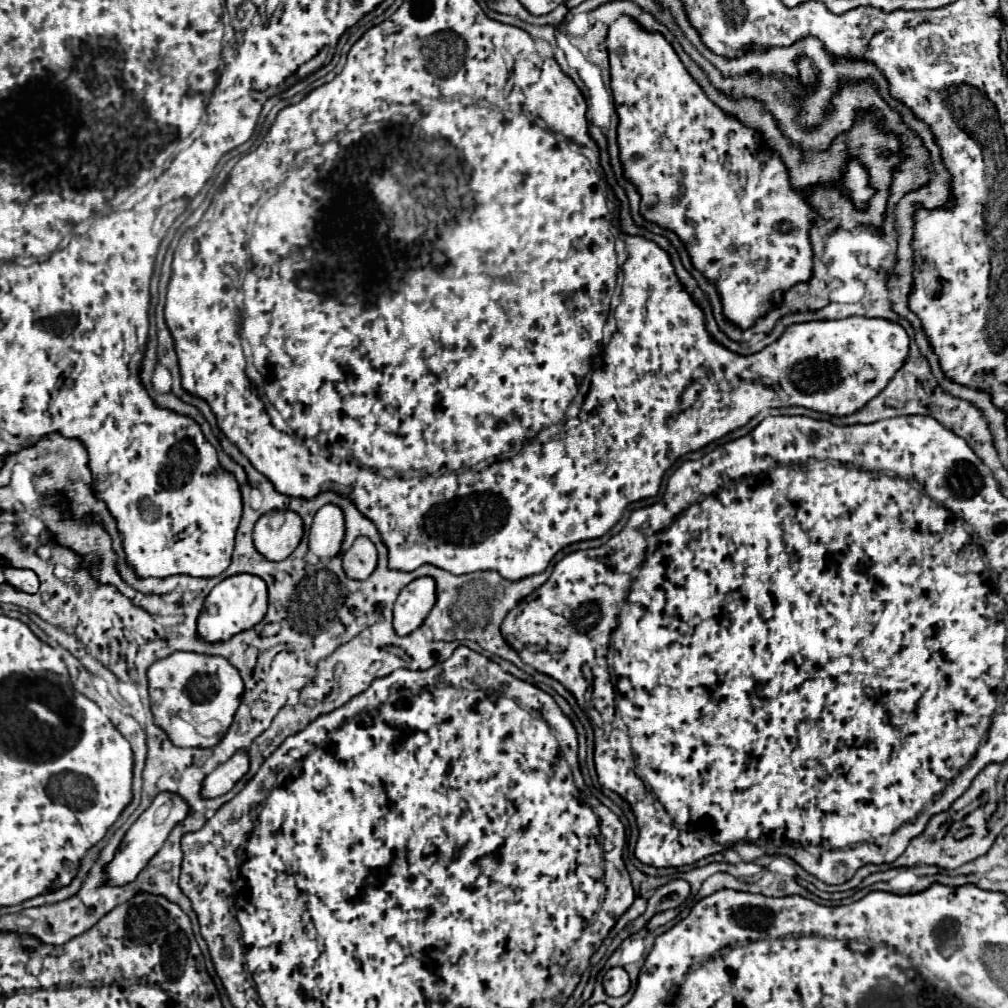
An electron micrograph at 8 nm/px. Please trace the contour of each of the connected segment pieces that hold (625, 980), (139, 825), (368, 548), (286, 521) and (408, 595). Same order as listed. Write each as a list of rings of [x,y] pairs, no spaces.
[[[613,967],[605,973],[603,977],[603,987],[605,987],[605,993],[611,995],[611,997],[621,997],[627,993],[629,989],[629,975],[623,967]]]
[[[159,793],[153,799],[151,807],[147,811],[143,811],[141,817],[131,825],[131,829],[125,833],[125,837],[123,837],[123,841],[119,845],[119,851],[105,865],[105,885],[121,887],[121,885],[127,885],[127,883],[135,881],[137,875],[141,873],[141,869],[163,847],[163,843],[169,837],[171,829],[187,817],[187,811],[189,811],[189,807],[187,807],[187,803],[179,795],[175,795],[175,793]]]
[[[357,537],[343,555],[343,571],[351,579],[367,579],[377,565],[377,549],[367,537]]]
[[[269,511],[259,517],[253,529],[255,549],[267,561],[289,557],[303,537],[303,521],[293,511]]]
[[[421,577],[411,581],[397,597],[393,609],[393,629],[399,635],[413,633],[435,605],[435,581]]]

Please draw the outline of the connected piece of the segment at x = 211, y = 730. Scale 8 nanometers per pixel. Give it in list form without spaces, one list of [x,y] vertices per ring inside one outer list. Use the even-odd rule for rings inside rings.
[[[173,653],[147,669],[153,721],[177,747],[215,747],[229,729],[239,707],[243,681],[223,657]]]

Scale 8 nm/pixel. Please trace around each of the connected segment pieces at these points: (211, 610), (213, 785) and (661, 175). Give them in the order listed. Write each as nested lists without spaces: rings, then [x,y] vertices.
[[[233,575],[223,579],[219,585],[213,587],[213,591],[207,595],[203,611],[197,619],[197,635],[199,639],[207,643],[219,643],[229,641],[233,635],[251,629],[257,625],[267,613],[267,587],[265,581],[255,575]]]
[[[241,749],[229,761],[219,765],[213,773],[205,777],[203,789],[201,789],[203,797],[215,799],[215,797],[225,795],[247,773],[247,769],[249,769],[249,755],[245,749]]]
[[[619,17],[609,33],[609,63],[611,63],[611,91],[613,91],[613,99],[615,99],[615,109],[619,115],[619,153],[621,153],[621,161],[623,161],[623,169],[625,169],[625,177],[631,179],[637,187],[637,191],[641,193],[641,215],[665,229],[675,231],[681,241],[685,243],[693,267],[699,269],[709,281],[713,281],[719,289],[721,301],[723,301],[723,313],[729,321],[733,321],[735,325],[739,325],[741,329],[751,327],[761,315],[765,315],[771,307],[771,303],[779,301],[781,293],[789,287],[793,287],[799,281],[807,281],[811,277],[811,243],[809,243],[809,227],[811,227],[811,219],[815,217],[815,213],[809,209],[805,197],[797,191],[793,191],[789,187],[789,177],[787,171],[779,159],[779,155],[771,149],[765,149],[763,141],[759,139],[759,135],[753,129],[747,129],[745,125],[741,125],[739,121],[727,117],[719,107],[715,107],[705,93],[701,91],[701,87],[693,81],[693,77],[687,73],[687,69],[683,67],[683,63],[679,61],[679,57],[675,55],[673,47],[659,35],[659,33],[647,33],[643,31],[631,17]]]

